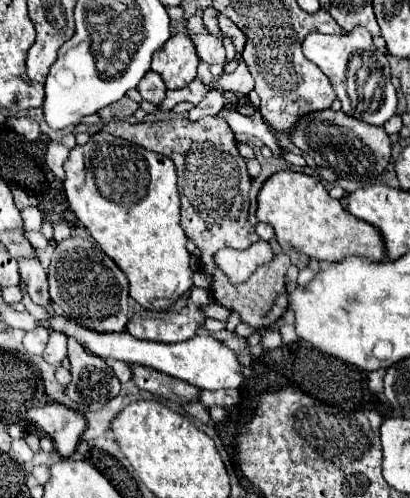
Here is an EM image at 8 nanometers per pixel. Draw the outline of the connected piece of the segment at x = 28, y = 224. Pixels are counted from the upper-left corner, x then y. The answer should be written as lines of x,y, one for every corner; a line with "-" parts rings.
36,207
22,209
22,219
24,219
26,231
40,231
40,227
42,227
42,215
40,215
40,211

